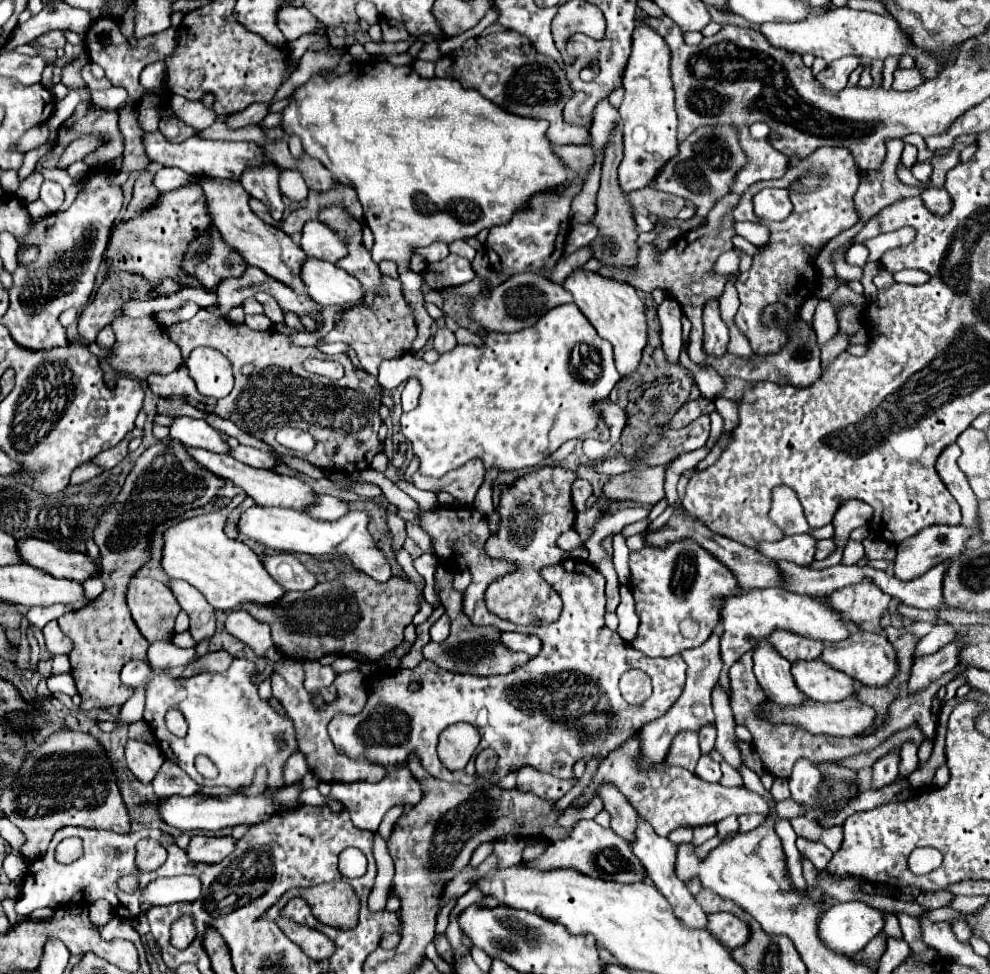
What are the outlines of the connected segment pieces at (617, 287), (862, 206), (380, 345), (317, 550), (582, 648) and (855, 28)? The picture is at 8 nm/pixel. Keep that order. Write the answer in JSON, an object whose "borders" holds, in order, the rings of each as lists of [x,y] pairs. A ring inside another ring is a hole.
{"borders":[[[[574,270],[562,284],[574,298],[574,304],[582,310],[582,314],[590,320],[590,324],[596,328],[598,336],[608,340],[614,346],[614,360],[620,374],[630,374],[636,370],[642,348],[646,346],[646,322],[644,322],[644,302],[636,294],[632,286],[626,282],[604,278],[596,272],[588,270]]],[[[890,138],[886,140],[886,160],[878,174],[862,174],[860,188],[854,196],[856,210],[860,212],[860,218],[870,220],[874,214],[878,214],[882,208],[890,206],[896,200],[902,200],[906,196],[918,196],[920,192],[926,190],[928,184],[922,188],[910,188],[902,184],[896,176],[896,168],[900,162],[904,142],[900,138]]],[[[384,278],[386,286],[380,294],[376,294],[374,304],[370,308],[350,308],[342,314],[340,320],[350,320],[350,348],[356,352],[362,368],[376,376],[378,364],[388,358],[398,358],[404,352],[412,350],[412,342],[416,340],[416,322],[412,314],[412,306],[404,300],[400,292],[400,282],[392,278]]],[[[252,506],[242,516],[238,518],[238,534],[266,546],[272,550],[284,550],[284,552],[302,552],[310,556],[326,556],[326,554],[344,554],[348,556],[354,566],[372,576],[378,582],[390,580],[390,564],[368,534],[368,522],[370,516],[364,510],[354,510],[352,514],[346,514],[340,518],[340,524],[336,522],[320,522],[314,520],[312,516],[298,512],[298,510],[288,510],[288,508],[264,508],[264,506]]],[[[564,560],[554,566],[544,568],[544,580],[560,594],[564,600],[564,610],[560,618],[550,626],[528,626],[524,632],[536,634],[542,640],[542,650],[536,658],[532,658],[520,670],[506,676],[472,676],[472,674],[454,674],[448,670],[440,670],[434,662],[424,660],[414,670],[380,670],[368,678],[368,698],[360,714],[336,714],[330,722],[330,738],[338,752],[348,758],[368,758],[370,762],[388,766],[388,764],[406,764],[408,754],[416,752],[422,760],[422,766],[440,780],[446,782],[464,782],[472,784],[476,778],[474,760],[468,762],[464,770],[448,770],[438,754],[436,744],[442,730],[454,722],[468,722],[478,728],[482,740],[478,752],[484,748],[494,748],[500,756],[498,760],[498,778],[506,772],[522,766],[534,766],[536,770],[550,772],[562,780],[574,778],[572,766],[576,760],[592,758],[592,756],[608,756],[622,742],[628,740],[630,734],[640,730],[646,722],[662,716],[682,694],[686,680],[686,662],[680,656],[670,658],[648,658],[634,650],[626,640],[622,640],[616,632],[608,630],[604,624],[604,576],[592,568],[586,561]],[[642,666],[642,670],[652,678],[654,692],[644,702],[644,706],[626,704],[620,696],[618,680],[626,670]],[[410,682],[422,682],[422,688],[410,690]]],[[[830,6],[820,12],[810,12],[808,18],[800,22],[764,22],[760,24],[760,32],[776,48],[784,48],[800,56],[812,54],[816,58],[826,60],[828,64],[848,54],[856,54],[864,60],[874,60],[874,58],[884,60],[886,56],[892,54],[906,54],[906,44],[910,42],[908,34],[890,16],[860,12],[852,8],[836,8],[836,6]]]]}

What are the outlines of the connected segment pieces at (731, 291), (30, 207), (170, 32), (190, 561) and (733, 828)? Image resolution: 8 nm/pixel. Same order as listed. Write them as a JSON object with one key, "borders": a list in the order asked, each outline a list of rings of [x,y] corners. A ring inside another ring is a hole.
{"borders":[[[[732,280],[726,282],[726,292],[724,292],[724,296],[718,298],[718,302],[720,302],[720,312],[722,312],[724,322],[734,324],[734,314],[736,314],[738,304],[740,304],[738,292],[736,292],[736,282],[732,282]]],[[[40,199],[28,204],[26,208],[29,214],[32,216],[34,222],[38,222],[41,219],[46,218],[50,215],[47,207]]],[[[98,18],[98,22],[92,24],[92,28],[88,30],[86,34],[86,52],[90,56],[92,62],[96,62],[98,66],[104,68],[106,72],[106,78],[114,84],[114,86],[122,86],[128,90],[128,102],[126,104],[136,104],[140,102],[142,94],[146,92],[140,82],[138,82],[138,76],[140,72],[144,70],[144,66],[152,64],[154,62],[154,56],[152,56],[152,46],[158,46],[160,50],[164,50],[164,54],[158,58],[158,60],[164,60],[166,54],[174,48],[177,44],[178,29],[177,27],[170,27],[160,34],[154,34],[154,36],[146,36],[142,40],[138,40],[138,46],[128,46],[124,36],[120,34],[120,28],[118,28],[118,22],[114,18]]],[[[241,492],[226,508],[182,520],[164,532],[164,548],[162,548],[164,572],[170,578],[180,578],[192,584],[196,590],[204,594],[204,598],[216,610],[236,610],[240,608],[242,602],[272,604],[284,594],[280,584],[276,584],[264,570],[258,554],[254,554],[244,542],[234,540],[224,532],[228,514],[246,497],[246,493]]],[[[728,816],[728,818],[724,818],[724,820],[720,820],[720,822],[716,824],[720,838],[724,838],[724,836],[730,834],[730,832],[738,832],[738,820],[736,820],[736,818],[738,818],[738,816]]]]}

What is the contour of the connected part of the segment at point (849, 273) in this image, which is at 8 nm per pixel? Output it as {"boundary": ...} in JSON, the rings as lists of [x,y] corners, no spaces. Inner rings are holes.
{"boundary":[[[838,252],[836,254],[838,258],[834,258],[836,262],[834,262],[834,266],[836,266],[836,274],[840,276],[840,278],[844,278],[844,280],[862,280],[862,276],[864,276],[864,270],[862,268],[854,268],[854,266],[846,266],[844,264],[844,256]]]}

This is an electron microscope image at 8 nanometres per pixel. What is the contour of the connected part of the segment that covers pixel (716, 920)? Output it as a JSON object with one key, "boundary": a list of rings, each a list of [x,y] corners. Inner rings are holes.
{"boundary":[[[728,912],[708,914],[708,926],[706,928],[714,938],[720,938],[720,942],[724,942],[726,948],[736,948],[736,946],[744,944],[750,936],[748,926]]]}

